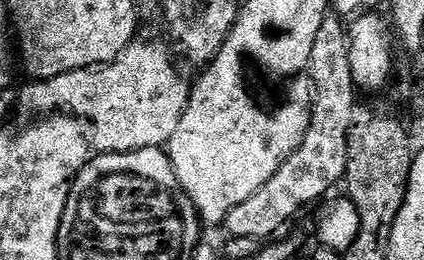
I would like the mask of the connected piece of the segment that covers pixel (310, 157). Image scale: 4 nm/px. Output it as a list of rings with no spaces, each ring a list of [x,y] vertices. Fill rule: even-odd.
[[[337,17],[324,18],[313,41],[309,76],[311,75],[311,83],[315,86],[315,103],[310,104],[311,124],[305,141],[291,154],[289,161],[285,161],[281,169],[277,169],[277,173],[273,173],[273,177],[269,177],[269,181],[265,181],[265,185],[261,185],[261,189],[253,193],[253,197],[249,197],[249,201],[237,205],[237,209],[229,213],[225,224],[228,236],[249,237],[258,241],[278,236],[278,231],[306,203],[318,204],[328,194],[326,191],[338,179],[340,182],[346,176],[349,120],[357,105],[357,88],[351,68],[349,35],[342,23],[344,22]]]

